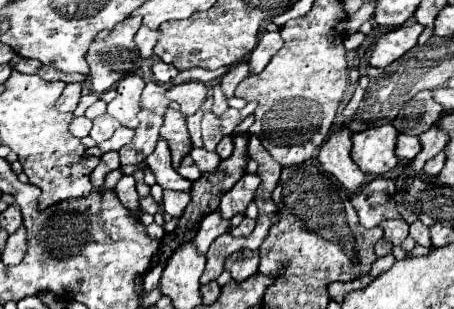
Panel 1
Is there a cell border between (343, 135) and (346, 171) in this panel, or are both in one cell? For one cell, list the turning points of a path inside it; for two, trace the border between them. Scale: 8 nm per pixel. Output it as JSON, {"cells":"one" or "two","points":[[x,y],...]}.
{"cells":"one","points":[[343,153]]}

